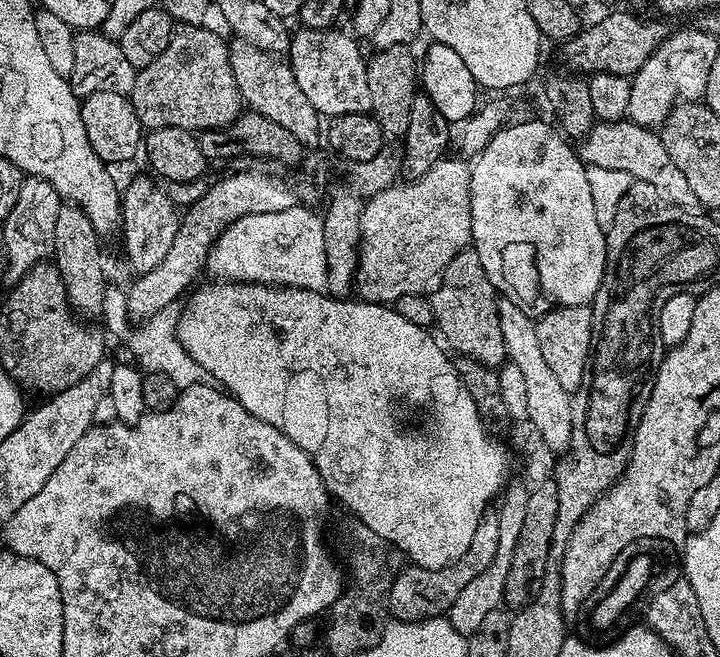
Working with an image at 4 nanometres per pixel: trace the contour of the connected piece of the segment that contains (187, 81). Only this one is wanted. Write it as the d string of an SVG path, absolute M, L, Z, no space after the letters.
M180 24L173 31L170 46L150 62L150 66L139 69L130 97L138 118L145 129L181 128L193 134L201 130L227 128L229 124L242 115L242 101L238 82L234 78L234 70L230 64L228 53L230 44L216 32L211 32L208 26L195 24Z

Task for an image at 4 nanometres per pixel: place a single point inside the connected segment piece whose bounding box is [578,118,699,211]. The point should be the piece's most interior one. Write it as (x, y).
(620, 144)

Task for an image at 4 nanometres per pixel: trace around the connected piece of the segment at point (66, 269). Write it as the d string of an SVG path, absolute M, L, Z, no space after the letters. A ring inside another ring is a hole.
M61 203L58 210L58 222L54 222L54 248L52 260L62 276L63 284L73 311L85 319L102 316L104 296L108 280L104 278L102 262L102 243L99 233L90 226L90 218L78 204Z

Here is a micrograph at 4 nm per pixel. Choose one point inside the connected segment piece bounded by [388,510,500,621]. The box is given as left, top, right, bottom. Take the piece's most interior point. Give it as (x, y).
(417, 593)

